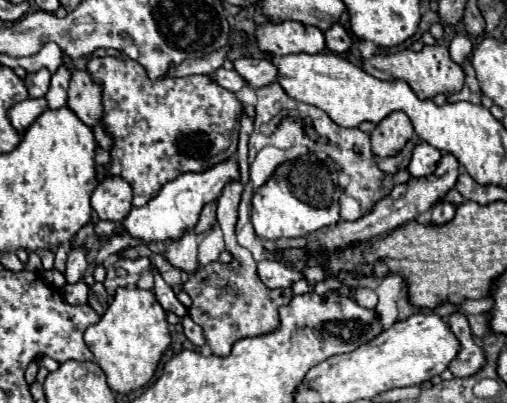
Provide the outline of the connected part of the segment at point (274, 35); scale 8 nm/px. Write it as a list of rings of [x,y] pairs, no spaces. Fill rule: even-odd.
[[[296,21],[264,25],[264,29],[256,31],[256,45],[262,51],[274,55],[290,55],[290,53],[316,55],[326,51],[324,33],[316,27],[304,27]]]

